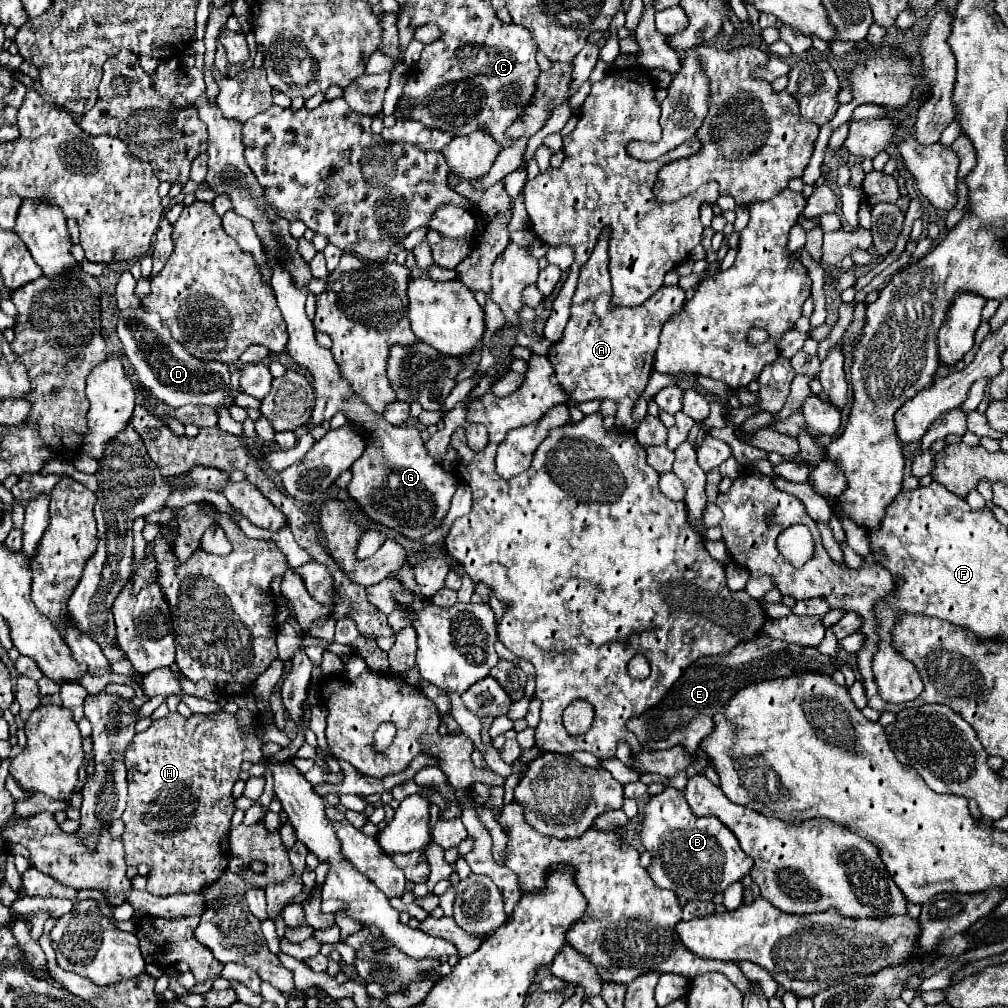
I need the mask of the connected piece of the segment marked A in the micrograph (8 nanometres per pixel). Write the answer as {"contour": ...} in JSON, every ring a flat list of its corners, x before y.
{"contour":[[602,236,590,260,580,270,578,288,572,298,572,318,564,330,562,340,550,346,548,360,554,366,562,390,570,398,578,402,588,402,596,398,614,400,618,404,616,414,618,430,624,428,632,432,636,428,632,420,632,406,640,398,652,374,654,352,658,348,662,324,666,322,666,318,674,316,682,308,686,294,678,286,662,286,654,296,650,296,640,306,634,308,612,306,606,238,608,236]]}

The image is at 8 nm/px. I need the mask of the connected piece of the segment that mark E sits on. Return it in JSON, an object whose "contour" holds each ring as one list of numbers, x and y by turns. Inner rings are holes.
{"contour":[[758,634,758,638,752,638,750,642,740,642,730,652,704,656,688,666,682,678,678,678,678,682,662,698,662,702,646,710,646,714,630,718,626,728,646,750,668,750,674,746,682,746,686,754,698,754,702,738,706,738,714,730,712,716,744,684,770,678,786,678,802,670,834,674,834,668,828,664,828,656,820,654,818,648,802,648,784,640,774,640,766,634]]}

